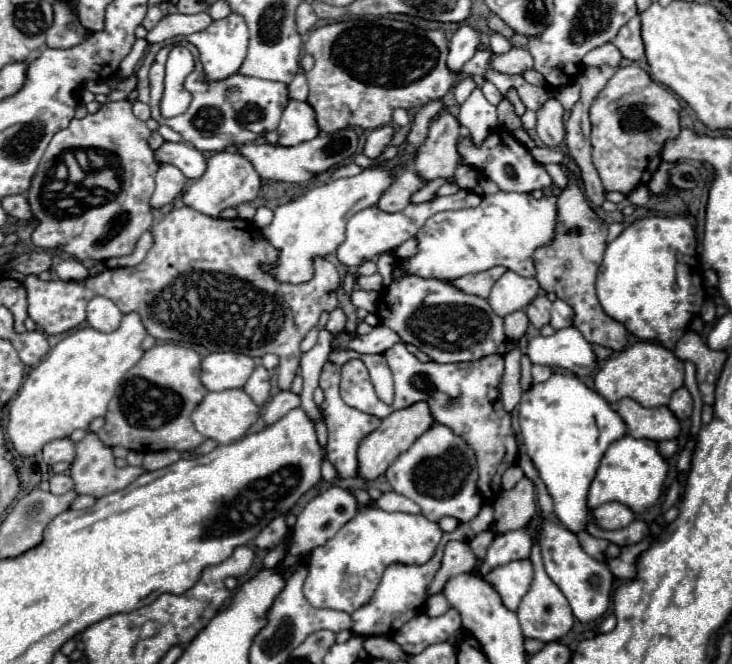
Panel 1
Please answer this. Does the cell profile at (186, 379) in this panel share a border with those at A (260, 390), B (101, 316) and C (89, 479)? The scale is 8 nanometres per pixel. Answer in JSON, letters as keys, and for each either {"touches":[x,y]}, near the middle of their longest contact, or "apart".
{"A":"apart","B":"apart","C":{"touches":[102,441]}}

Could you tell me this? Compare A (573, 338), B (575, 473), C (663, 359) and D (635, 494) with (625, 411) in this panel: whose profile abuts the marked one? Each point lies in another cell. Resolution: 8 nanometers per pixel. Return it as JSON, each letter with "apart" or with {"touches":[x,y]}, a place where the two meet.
{"A":"apart","B":{"touches":[621,417]},"C":{"touches":[640,403]},"D":{"touches":[641,437]}}

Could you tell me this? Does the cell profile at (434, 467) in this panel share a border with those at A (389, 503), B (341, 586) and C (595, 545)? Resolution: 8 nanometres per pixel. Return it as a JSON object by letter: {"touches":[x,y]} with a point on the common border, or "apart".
{"A":{"touches":[408,498]},"B":{"touches":[428,518]},"C":"apart"}

